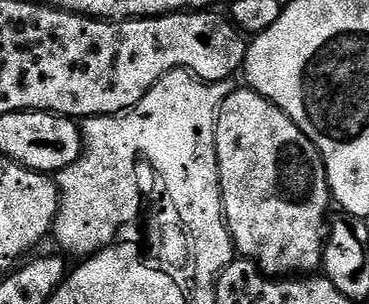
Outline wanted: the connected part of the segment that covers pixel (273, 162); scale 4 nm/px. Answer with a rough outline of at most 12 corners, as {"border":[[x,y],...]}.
{"border":[[249,88],[216,156],[241,257],[322,265],[332,195],[312,140]]}

